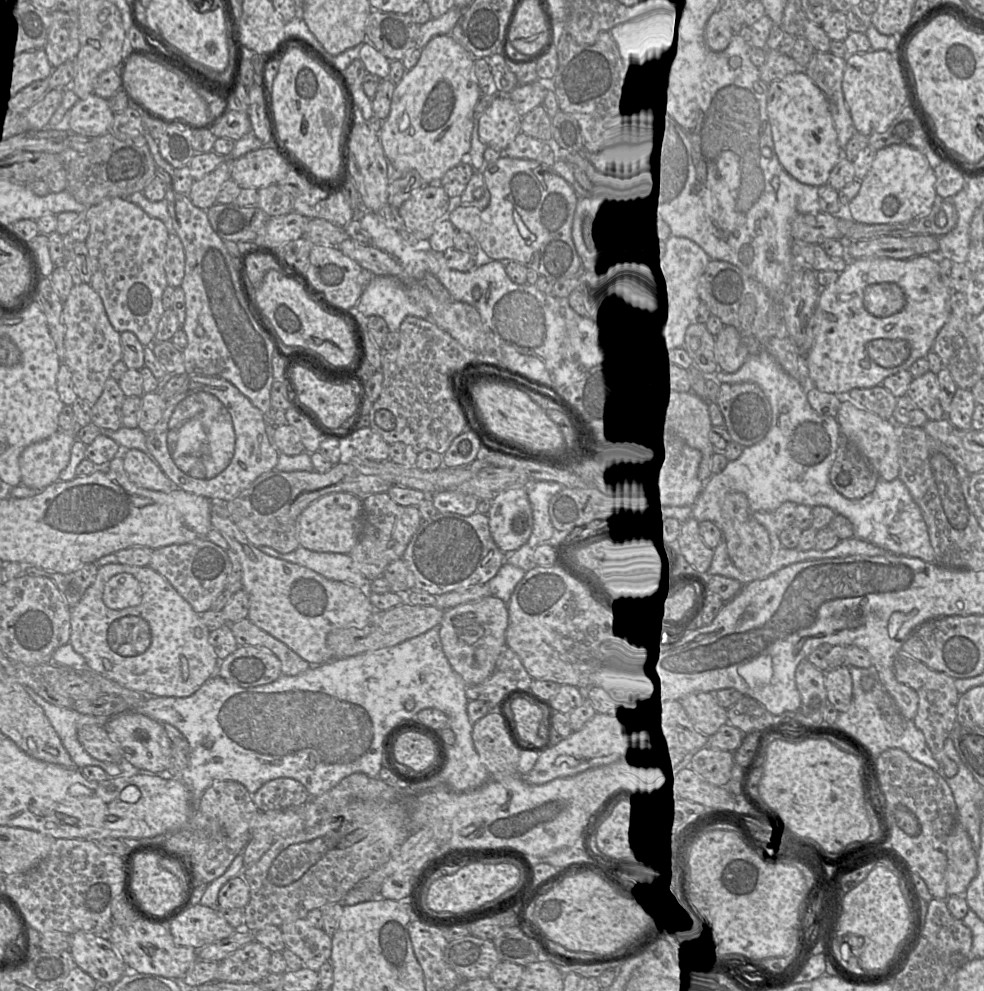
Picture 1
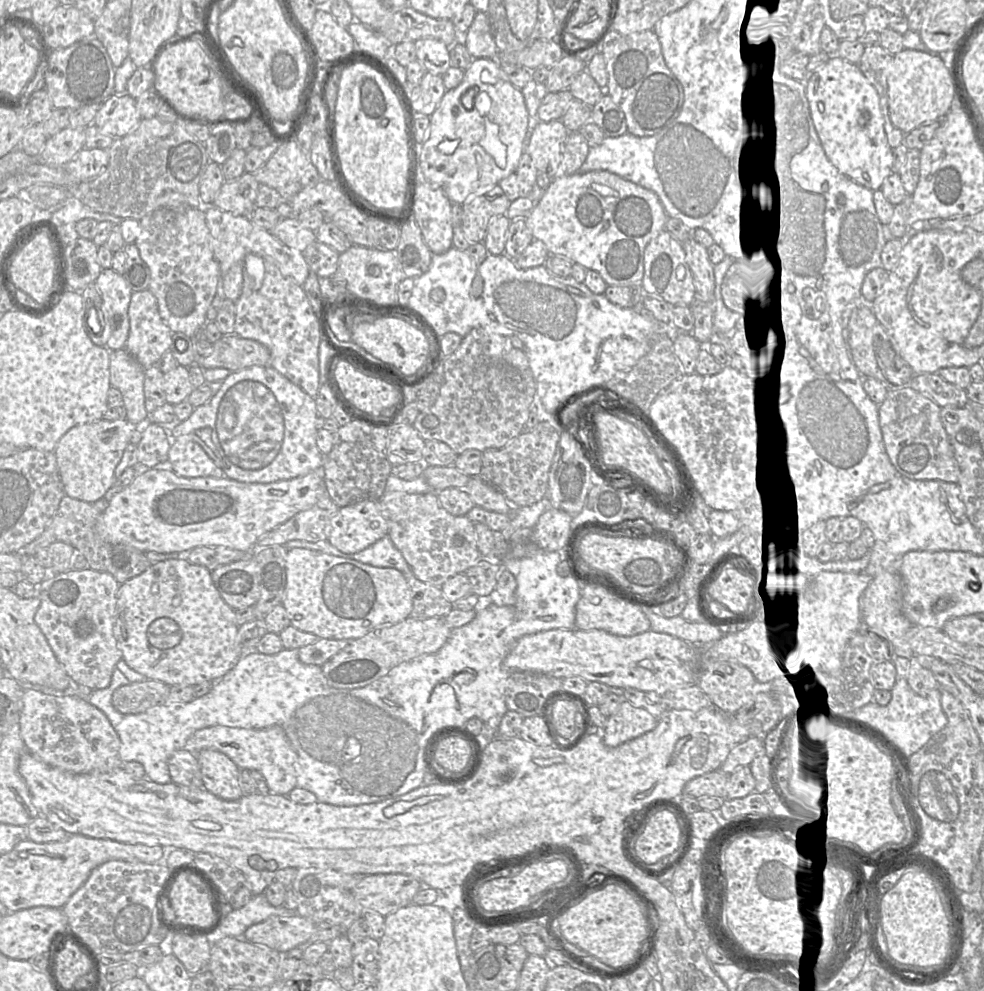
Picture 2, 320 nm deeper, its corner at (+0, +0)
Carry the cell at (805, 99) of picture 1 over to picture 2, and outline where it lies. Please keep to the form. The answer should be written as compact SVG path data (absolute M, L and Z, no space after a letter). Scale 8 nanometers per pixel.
M828 58L803 82L809 115L829 162L851 181L873 192L893 174L895 156L884 128L880 96L857 64Z

